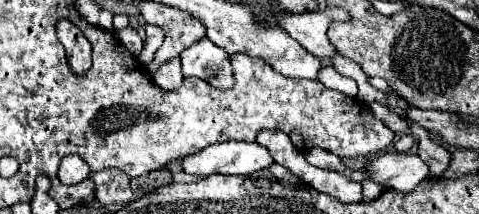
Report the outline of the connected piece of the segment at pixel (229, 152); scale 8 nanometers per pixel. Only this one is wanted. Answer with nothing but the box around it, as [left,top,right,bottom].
[182,141,274,177]

